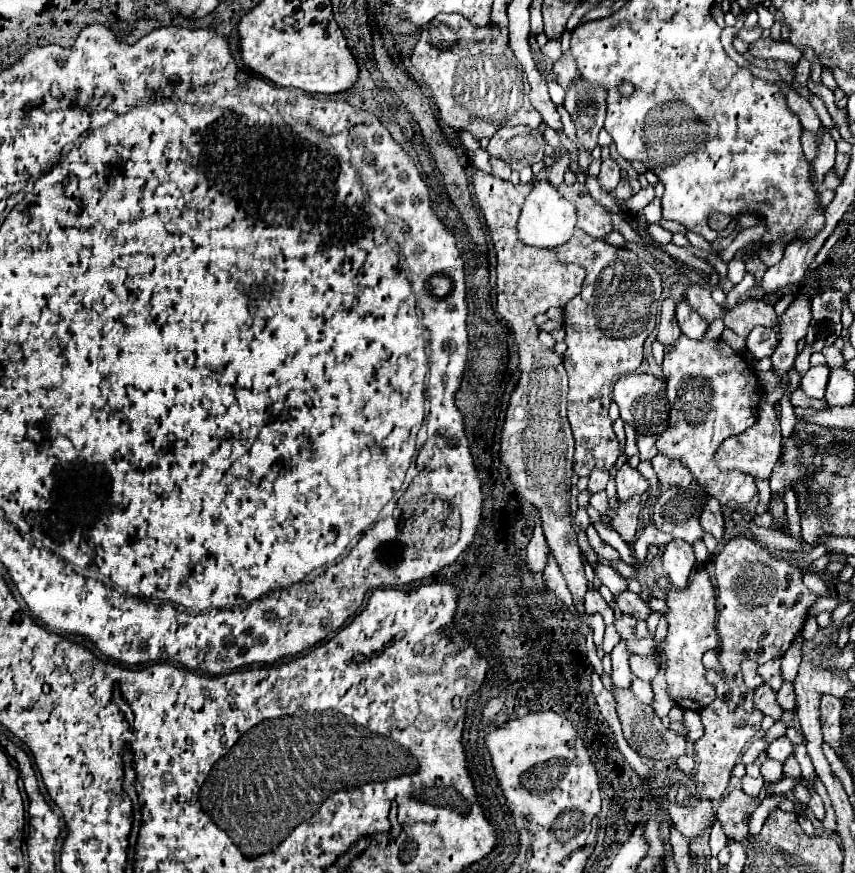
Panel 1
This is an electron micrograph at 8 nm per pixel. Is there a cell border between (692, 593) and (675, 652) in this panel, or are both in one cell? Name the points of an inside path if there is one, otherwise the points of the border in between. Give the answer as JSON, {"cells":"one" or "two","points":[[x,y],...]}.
{"cells":"one","points":[[683,623]]}

